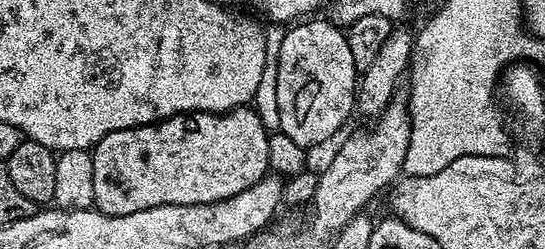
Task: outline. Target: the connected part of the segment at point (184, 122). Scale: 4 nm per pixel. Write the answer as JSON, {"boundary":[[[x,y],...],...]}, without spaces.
{"boundary":[[[254,108],[223,115],[176,114],[149,126],[108,132],[94,147],[94,206],[110,218],[158,205],[202,205],[247,189],[267,173],[270,134]]]}

